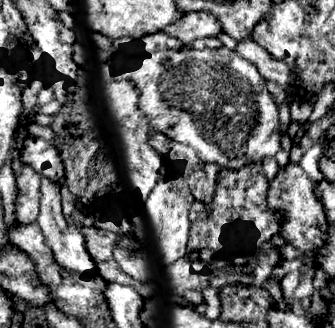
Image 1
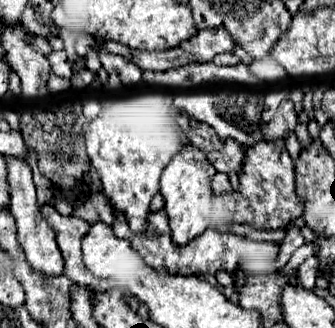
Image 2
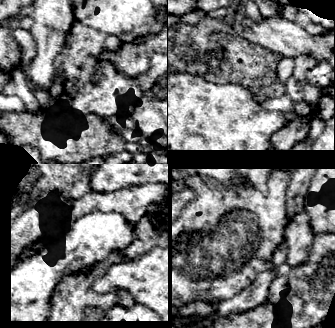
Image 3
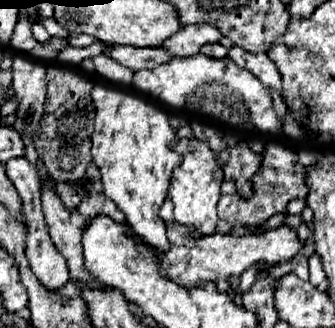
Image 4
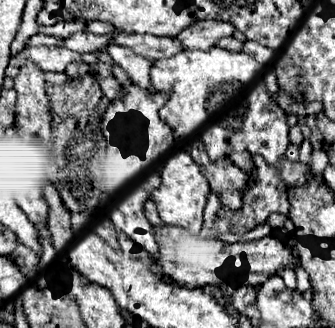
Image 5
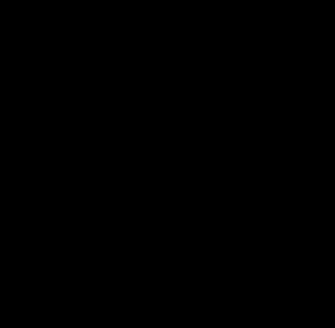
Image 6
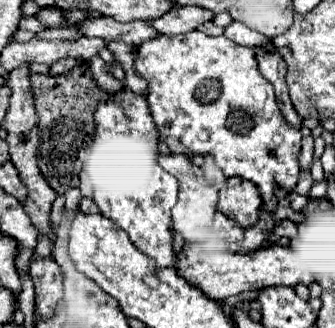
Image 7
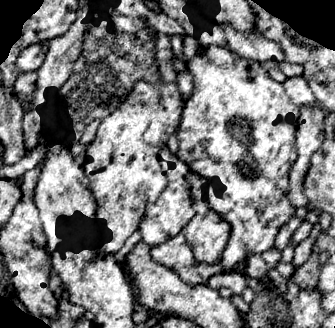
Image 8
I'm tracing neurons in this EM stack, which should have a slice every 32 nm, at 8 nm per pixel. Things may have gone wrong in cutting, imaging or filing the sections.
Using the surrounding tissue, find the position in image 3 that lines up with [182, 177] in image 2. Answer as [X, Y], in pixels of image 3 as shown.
[128, 8]

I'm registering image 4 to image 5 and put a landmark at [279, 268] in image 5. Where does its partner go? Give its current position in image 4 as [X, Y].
[294, 259]

